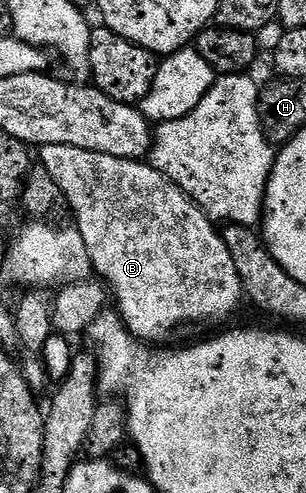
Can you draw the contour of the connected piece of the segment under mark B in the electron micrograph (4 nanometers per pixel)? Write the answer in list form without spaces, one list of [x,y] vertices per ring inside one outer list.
[[[69,144],[42,147],[37,158],[49,176],[57,180],[73,214],[75,210],[73,222],[81,232],[81,240],[85,240],[92,271],[100,274],[98,277],[109,287],[113,302],[119,305],[119,317],[136,339],[155,344],[158,338],[173,333],[178,326],[223,322],[238,308],[239,301],[244,301],[237,264],[233,264],[233,256],[229,256],[229,248],[216,223],[180,186],[170,182],[154,166],[143,160],[105,156]]]

